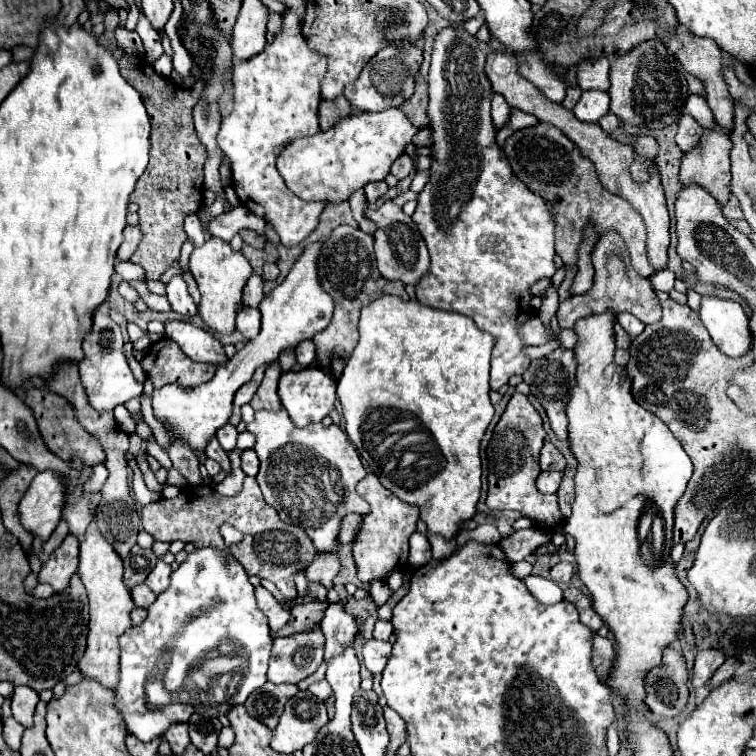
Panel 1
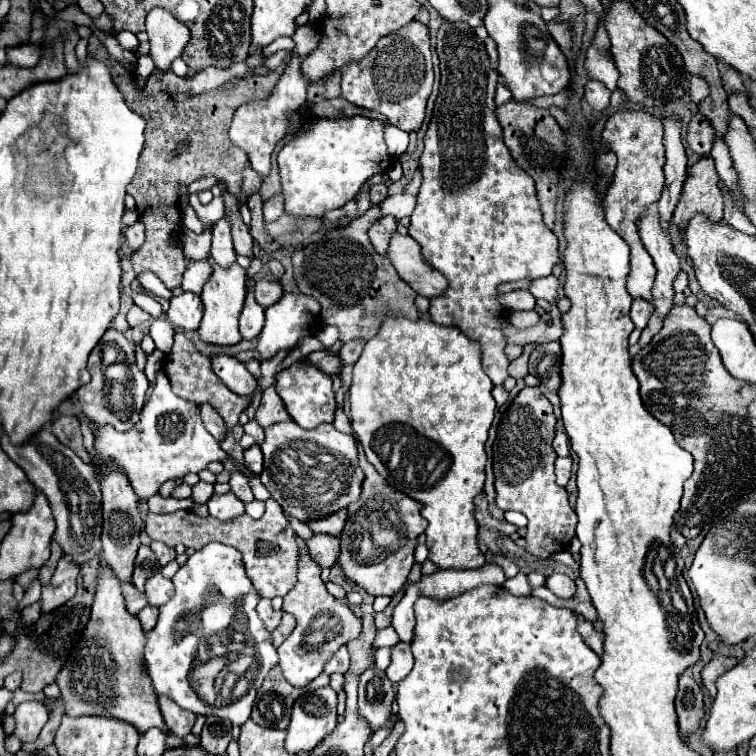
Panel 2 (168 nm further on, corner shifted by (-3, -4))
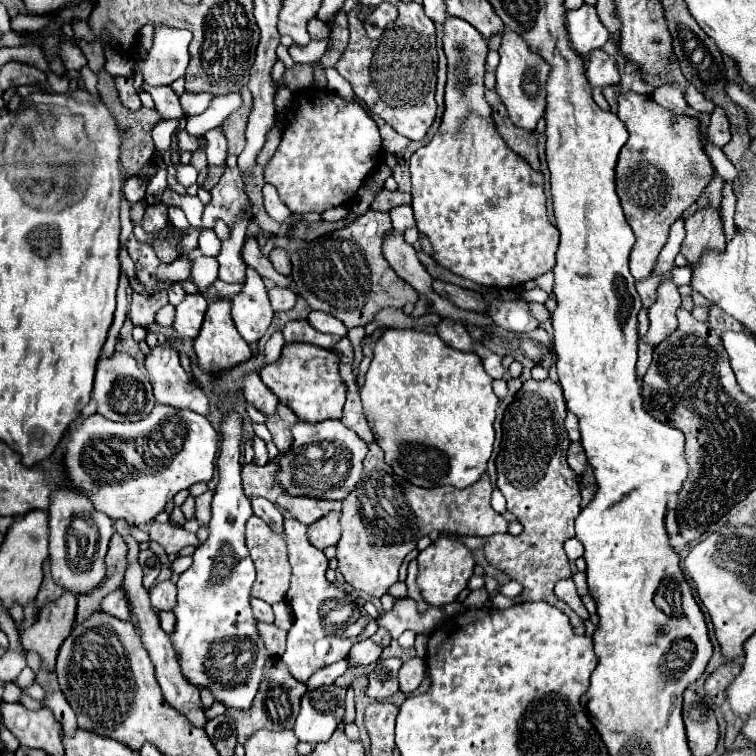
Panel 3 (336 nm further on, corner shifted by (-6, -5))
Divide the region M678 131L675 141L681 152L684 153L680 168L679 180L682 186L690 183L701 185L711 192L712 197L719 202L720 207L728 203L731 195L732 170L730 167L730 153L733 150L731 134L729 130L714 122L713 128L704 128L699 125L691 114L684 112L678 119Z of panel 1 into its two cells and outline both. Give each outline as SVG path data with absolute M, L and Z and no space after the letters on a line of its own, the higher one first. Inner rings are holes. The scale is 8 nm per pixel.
M686 112L678 119L678 125L675 141L681 152L685 154L699 143L704 127L699 125L695 118Z
M714 122L713 128L704 128L699 143L683 154L679 175L680 184L682 186L690 183L701 185L711 192L712 197L723 208L730 198L730 184L733 181L730 167L731 150L733 150L733 143L729 130L724 129L720 123L716 122Z

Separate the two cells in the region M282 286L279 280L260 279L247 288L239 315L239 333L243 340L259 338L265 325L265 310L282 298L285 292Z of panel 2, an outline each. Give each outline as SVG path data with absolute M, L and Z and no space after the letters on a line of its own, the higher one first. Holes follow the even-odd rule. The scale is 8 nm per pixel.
M260 279L258 282L252 283L251 286L254 290L256 301L265 310L277 303L285 292L279 280L269 281L268 279Z
M249 286L239 315L239 333L243 340L254 340L259 338L264 325L265 309L258 304L252 286Z

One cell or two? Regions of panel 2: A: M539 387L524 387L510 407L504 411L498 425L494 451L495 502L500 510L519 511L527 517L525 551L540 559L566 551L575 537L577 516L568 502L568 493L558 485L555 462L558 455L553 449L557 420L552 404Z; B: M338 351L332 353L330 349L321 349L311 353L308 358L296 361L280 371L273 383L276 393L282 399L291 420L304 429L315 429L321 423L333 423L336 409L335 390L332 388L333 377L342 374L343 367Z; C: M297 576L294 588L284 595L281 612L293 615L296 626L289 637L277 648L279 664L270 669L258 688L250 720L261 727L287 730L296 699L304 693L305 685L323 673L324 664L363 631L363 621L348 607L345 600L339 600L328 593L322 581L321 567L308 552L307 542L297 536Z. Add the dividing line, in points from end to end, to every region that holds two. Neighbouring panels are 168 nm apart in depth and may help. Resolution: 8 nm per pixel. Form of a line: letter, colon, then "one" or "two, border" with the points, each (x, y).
A: one
B: two, border (306, 360), (319, 368), (332, 377)
C: two, border (279, 664), (281, 674), (291, 684), (301, 688)

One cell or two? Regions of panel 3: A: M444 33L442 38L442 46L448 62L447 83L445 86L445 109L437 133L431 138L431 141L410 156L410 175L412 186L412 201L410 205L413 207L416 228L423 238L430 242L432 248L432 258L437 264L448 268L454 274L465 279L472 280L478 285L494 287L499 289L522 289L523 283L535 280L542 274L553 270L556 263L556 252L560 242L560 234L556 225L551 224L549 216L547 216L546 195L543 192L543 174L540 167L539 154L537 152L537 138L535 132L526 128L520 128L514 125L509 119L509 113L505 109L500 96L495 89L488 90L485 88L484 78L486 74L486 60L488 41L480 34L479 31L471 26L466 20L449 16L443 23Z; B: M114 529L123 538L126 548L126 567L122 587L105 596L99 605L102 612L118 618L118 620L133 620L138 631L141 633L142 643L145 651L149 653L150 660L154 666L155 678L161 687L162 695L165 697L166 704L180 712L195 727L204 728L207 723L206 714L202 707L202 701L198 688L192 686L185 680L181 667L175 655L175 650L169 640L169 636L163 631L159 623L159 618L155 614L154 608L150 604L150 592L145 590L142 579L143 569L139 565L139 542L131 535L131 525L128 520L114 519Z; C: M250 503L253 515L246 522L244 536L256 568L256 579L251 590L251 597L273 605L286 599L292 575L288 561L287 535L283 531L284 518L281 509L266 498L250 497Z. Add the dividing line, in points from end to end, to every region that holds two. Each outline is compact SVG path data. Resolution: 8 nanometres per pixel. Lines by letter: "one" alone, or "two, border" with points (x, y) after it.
A: two, border (486, 89), (484, 98), (491, 108), (496, 131), (511, 149), (535, 170), (540, 171)
B: two, border (122, 587), (121, 589), (128, 601), (132, 619)
C: two, border (253, 515), (262, 518), (276, 531), (282, 531)

